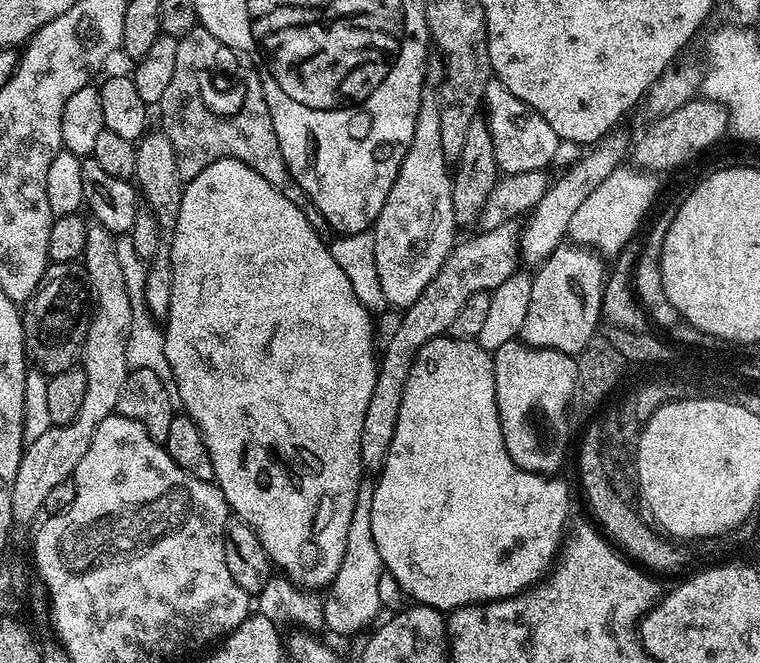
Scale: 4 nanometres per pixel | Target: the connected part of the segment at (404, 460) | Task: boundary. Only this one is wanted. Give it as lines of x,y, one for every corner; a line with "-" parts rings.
445,334
434,338
430,342
426,342
426,346
422,346
418,350
418,354
412,363
410,374
406,378
406,390
402,390
402,406
398,410
398,426
394,430
394,442
390,446
390,454
386,458
384,467
378,473
378,479
375,481
372,490
372,505
370,506
370,530
374,534
374,546
378,546
378,554
380,555
380,563
390,574
394,574
394,578
398,578
398,586
402,586
405,597
411,598
413,601
423,602
430,608
439,608
441,610
451,610
454,608
464,608
468,604
477,602
487,602
490,600
507,600
510,596
516,596
537,583
553,567
554,561
557,559
560,551
561,543
566,535
566,527
564,523
568,520
568,484
564,480
556,480
560,478
549,478
547,475
539,472
527,472
522,470
510,458
510,454
506,450
506,442
502,438
502,422
498,418
498,402
496,401
496,387
494,386
494,366
492,365
492,353
481,346
472,338
455,338
451,340
451,335

